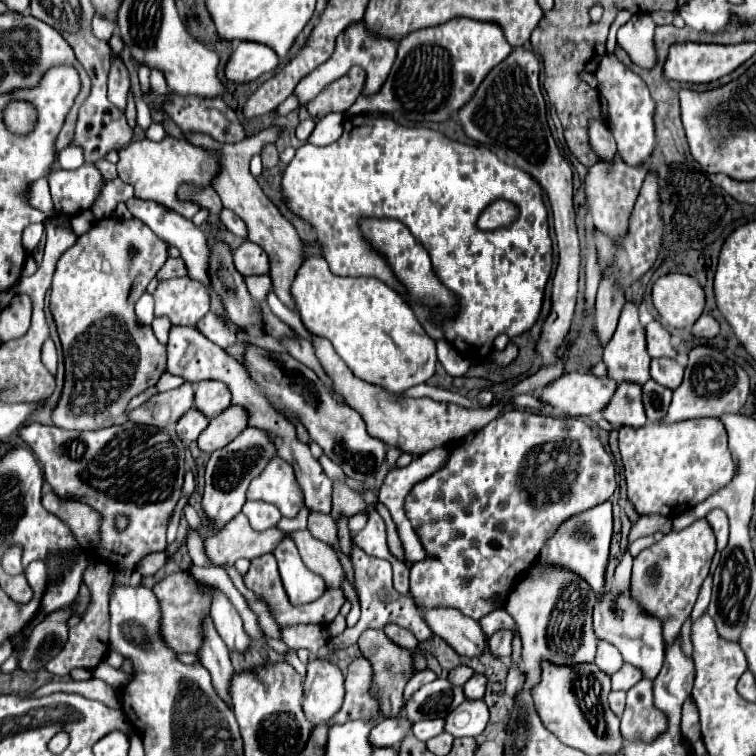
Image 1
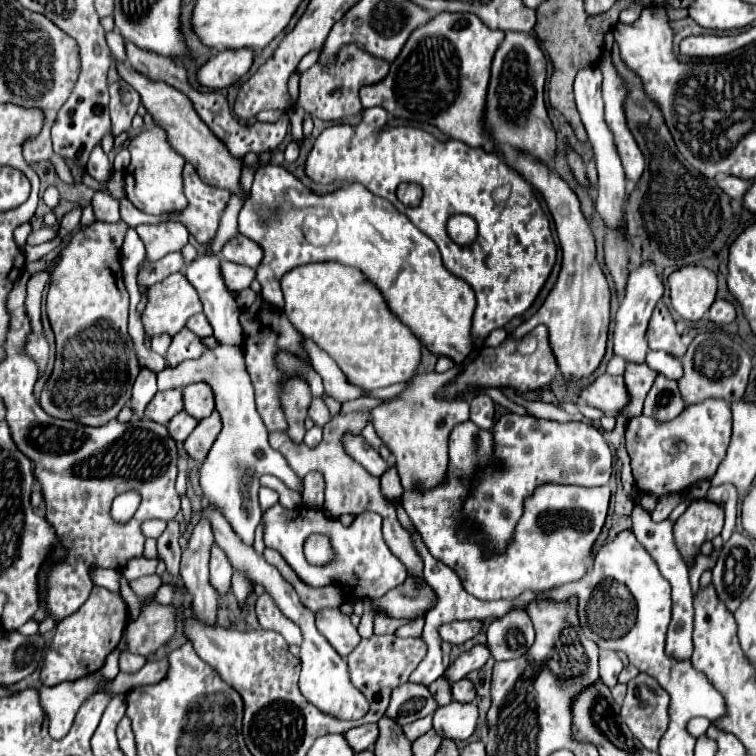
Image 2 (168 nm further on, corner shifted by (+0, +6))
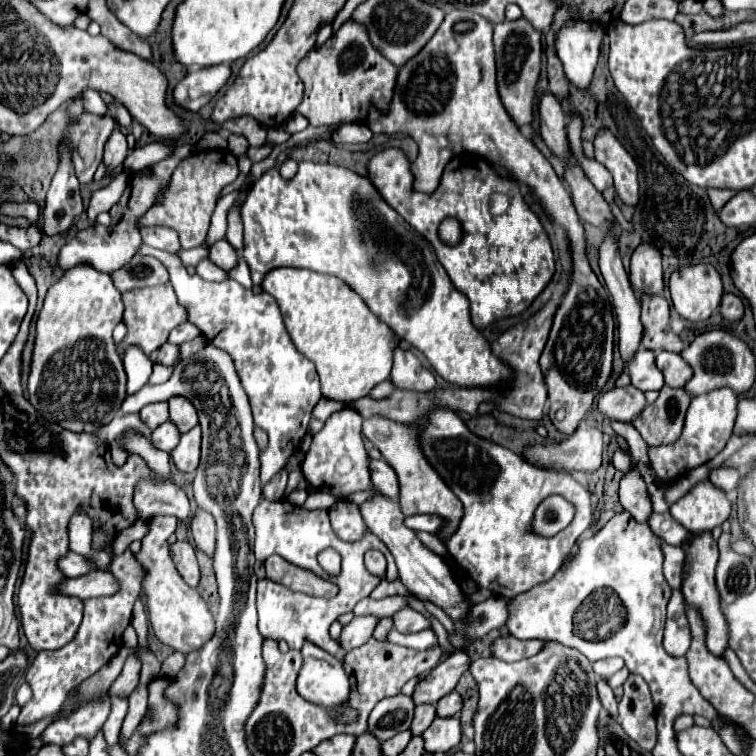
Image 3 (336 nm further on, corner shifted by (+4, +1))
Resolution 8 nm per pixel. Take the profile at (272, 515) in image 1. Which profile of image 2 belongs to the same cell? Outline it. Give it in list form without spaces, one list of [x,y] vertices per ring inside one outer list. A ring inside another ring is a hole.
[[[260,488],[260,506],[262,510],[268,510],[270,506],[274,506],[278,502],[278,492],[270,490],[270,488]]]

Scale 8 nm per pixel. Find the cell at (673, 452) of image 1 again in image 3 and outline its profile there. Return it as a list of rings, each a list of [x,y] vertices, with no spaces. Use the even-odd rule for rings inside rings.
[[[710,391],[706,395],[698,395],[692,399],[688,407],[688,415],[684,421],[682,435],[670,443],[670,445],[658,445],[658,447],[648,447],[648,459],[650,467],[656,471],[658,479],[668,483],[684,475],[684,471],[692,471],[704,463],[708,463],[712,457],[716,457],[728,443],[736,419],[736,403],[738,395],[734,391]]]

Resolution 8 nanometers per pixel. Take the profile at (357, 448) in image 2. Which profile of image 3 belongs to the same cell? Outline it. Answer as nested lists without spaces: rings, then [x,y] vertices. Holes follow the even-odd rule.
[[[370,459],[370,477],[372,485],[386,497],[398,497],[398,479],[394,469],[386,461]]]

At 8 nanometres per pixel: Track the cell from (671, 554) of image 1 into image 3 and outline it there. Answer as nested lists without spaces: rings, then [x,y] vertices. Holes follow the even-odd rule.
[[[710,481],[698,483],[686,497],[670,507],[672,517],[690,533],[706,533],[720,527],[730,515],[730,501]]]

